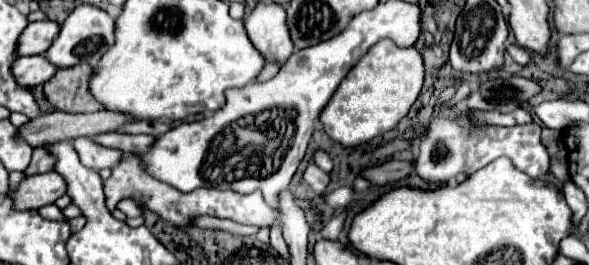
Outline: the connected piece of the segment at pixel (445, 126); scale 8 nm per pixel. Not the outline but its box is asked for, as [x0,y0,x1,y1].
[415,105,549,187]

